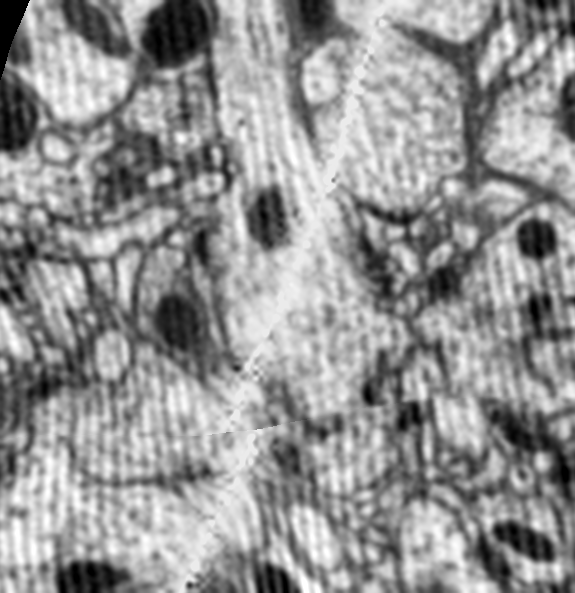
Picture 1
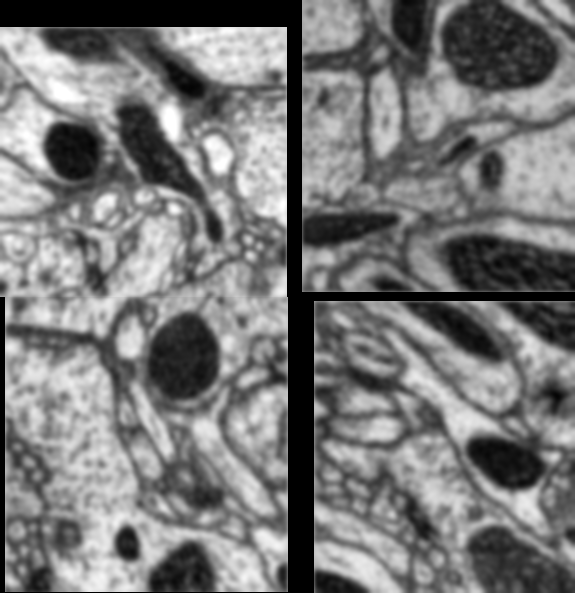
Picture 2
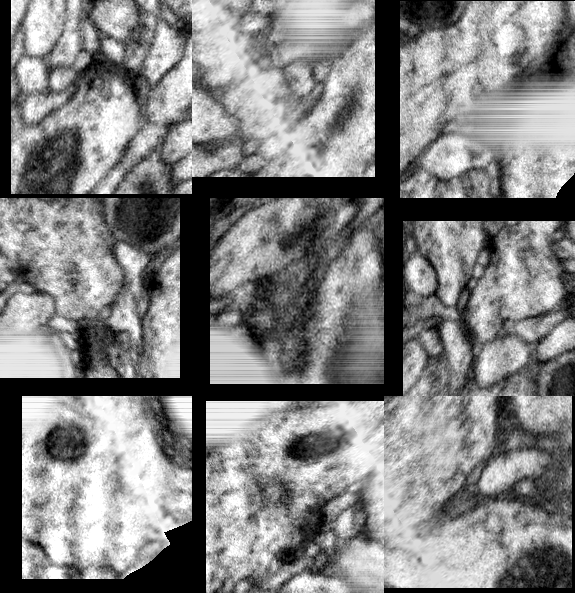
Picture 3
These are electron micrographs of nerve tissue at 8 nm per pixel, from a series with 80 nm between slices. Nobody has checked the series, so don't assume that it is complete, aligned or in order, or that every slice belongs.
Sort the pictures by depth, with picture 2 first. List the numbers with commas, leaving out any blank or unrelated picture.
2, 3, 1

